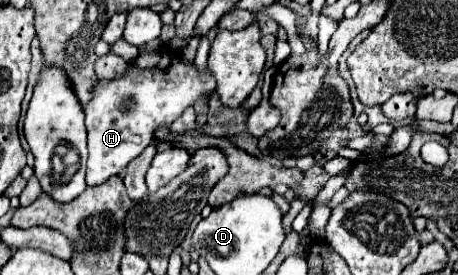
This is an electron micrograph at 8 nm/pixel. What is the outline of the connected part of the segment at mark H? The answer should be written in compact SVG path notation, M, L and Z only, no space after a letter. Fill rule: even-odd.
M164 45L158 51L142 53L130 61L128 73L122 79L100 81L96 85L94 99L84 111L88 131L88 185L102 185L112 175L122 173L126 165L152 143L158 125L174 123L198 97L214 91L212 73L200 73L194 65L186 65L180 55L182 53L172 53Z

